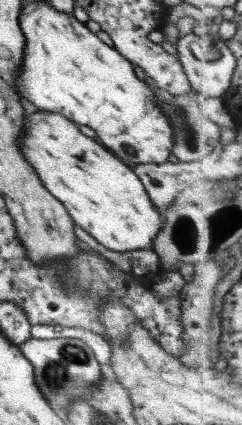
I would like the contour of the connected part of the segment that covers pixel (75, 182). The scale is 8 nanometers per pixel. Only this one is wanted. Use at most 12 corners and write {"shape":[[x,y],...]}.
{"shape":[[58,113],[21,153],[72,222],[114,252],[164,216],[126,166]]}

